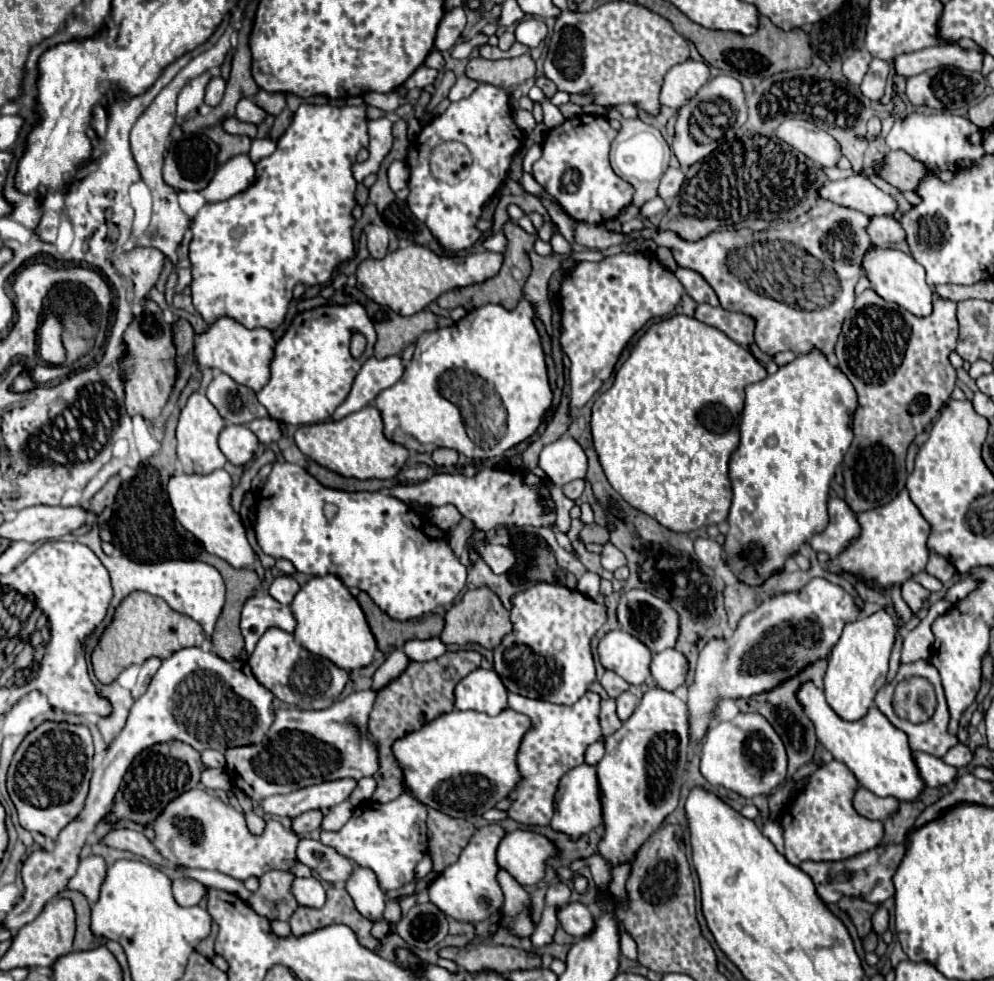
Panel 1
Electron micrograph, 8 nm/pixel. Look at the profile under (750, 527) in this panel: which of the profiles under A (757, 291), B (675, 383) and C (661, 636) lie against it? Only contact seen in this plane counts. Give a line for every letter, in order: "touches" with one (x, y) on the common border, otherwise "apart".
A: touches (812, 351)
B: touches (738, 445)
C: apart

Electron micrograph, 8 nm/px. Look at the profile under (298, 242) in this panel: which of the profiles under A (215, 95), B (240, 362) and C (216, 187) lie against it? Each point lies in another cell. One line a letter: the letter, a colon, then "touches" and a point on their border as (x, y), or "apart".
A: apart
B: touches (240, 324)
C: touches (237, 192)

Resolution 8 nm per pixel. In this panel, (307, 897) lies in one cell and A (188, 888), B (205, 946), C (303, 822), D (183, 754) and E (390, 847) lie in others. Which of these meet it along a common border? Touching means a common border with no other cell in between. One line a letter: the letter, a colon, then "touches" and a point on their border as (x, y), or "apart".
A: apart
B: apart
C: apart
D: apart
E: apart

